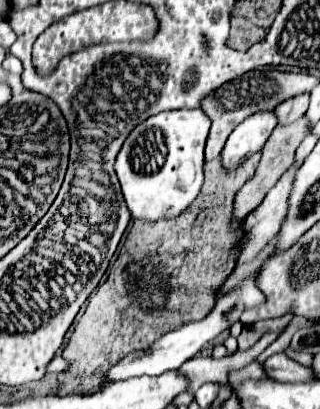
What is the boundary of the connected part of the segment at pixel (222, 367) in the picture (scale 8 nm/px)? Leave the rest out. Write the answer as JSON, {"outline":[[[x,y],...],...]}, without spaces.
{"outline":[[[276,330],[276,332],[266,332],[258,342],[256,346],[252,346],[250,350],[246,352],[236,352],[234,356],[228,356],[228,358],[210,358],[210,356],[194,356],[190,362],[184,362],[182,370],[178,370],[178,374],[186,374],[186,378],[194,378],[194,382],[228,382],[228,372],[234,370],[234,368],[242,368],[244,364],[252,362],[266,346],[270,346],[280,334],[284,332],[282,330]]]}

